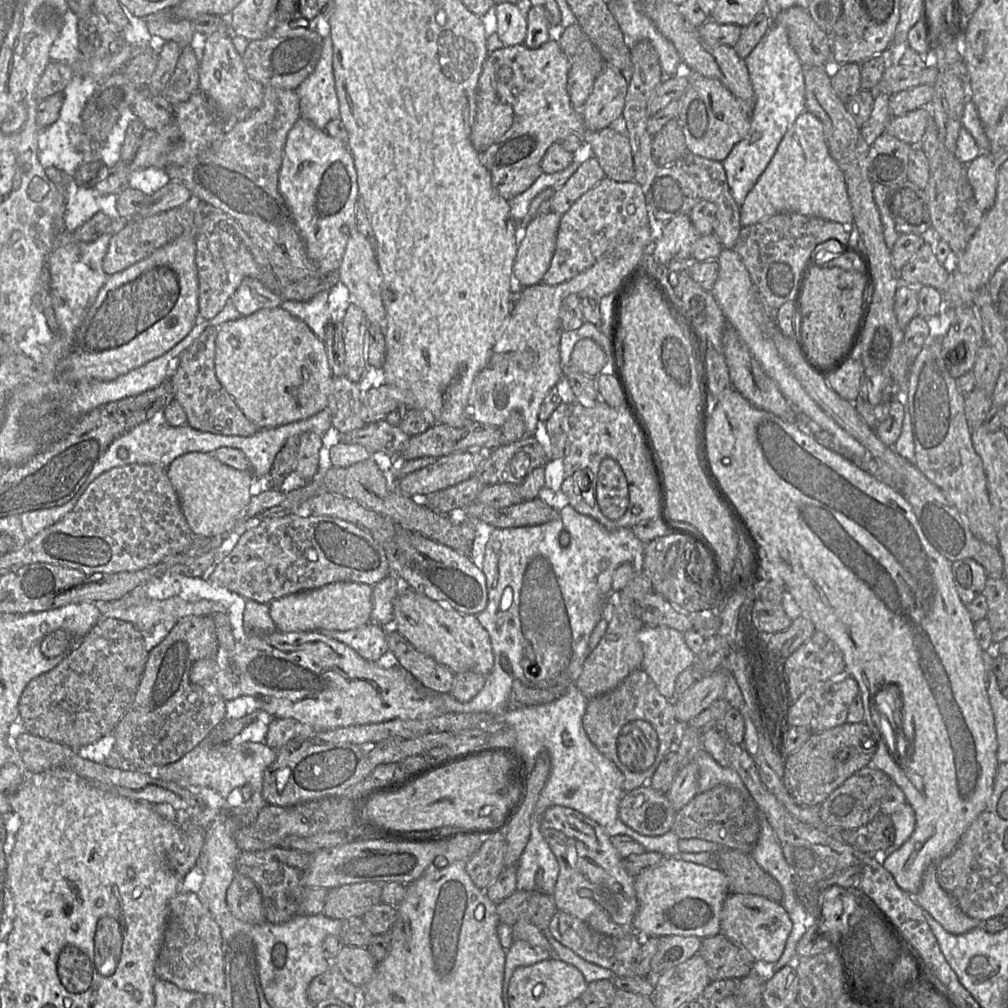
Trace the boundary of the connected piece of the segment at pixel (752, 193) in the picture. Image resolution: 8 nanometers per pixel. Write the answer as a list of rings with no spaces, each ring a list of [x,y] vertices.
[[[808,111],[785,133],[768,166],[748,192],[740,206],[740,223],[746,227],[778,213],[797,213],[853,225],[844,174],[829,153],[822,123]]]

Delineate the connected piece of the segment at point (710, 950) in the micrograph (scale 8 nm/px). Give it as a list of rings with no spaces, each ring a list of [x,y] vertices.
[[[722,933],[702,939],[698,954],[706,961],[711,982],[741,979],[754,971],[756,960]]]

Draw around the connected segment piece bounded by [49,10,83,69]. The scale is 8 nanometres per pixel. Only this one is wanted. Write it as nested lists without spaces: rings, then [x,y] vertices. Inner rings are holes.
[[[68,10],[64,25],[49,51],[51,61],[63,63],[71,69],[83,58],[79,49],[78,20],[76,14]]]

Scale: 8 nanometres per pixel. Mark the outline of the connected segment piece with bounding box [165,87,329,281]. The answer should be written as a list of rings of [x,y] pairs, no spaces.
[[[264,87],[264,96],[262,105],[257,110],[252,112],[247,119],[238,121],[234,126],[229,126],[227,131],[220,138],[212,142],[206,149],[201,151],[198,155],[196,155],[192,159],[188,160],[185,164],[170,165],[165,169],[165,171],[168,174],[170,181],[175,181],[184,185],[191,192],[193,198],[196,198],[195,200],[199,200],[198,202],[205,202],[206,204],[211,205],[214,209],[220,210],[223,213],[234,218],[245,230],[245,232],[249,235],[254,244],[258,246],[261,249],[261,251],[265,254],[265,256],[268,258],[275,274],[278,277],[284,277],[291,281],[302,280],[305,278],[329,279],[328,277],[322,277],[318,273],[318,270],[315,267],[315,265],[309,259],[305,242],[296,226],[291,210],[278,188],[279,171],[282,164],[283,149],[286,142],[286,138],[289,131],[292,129],[295,122],[299,118],[300,118],[299,97],[295,90],[281,89],[275,87]]]

